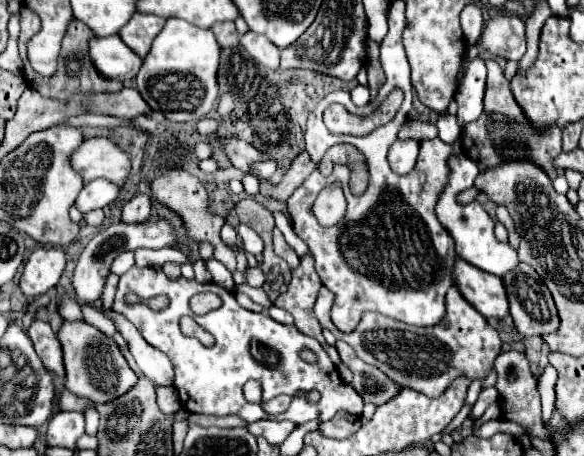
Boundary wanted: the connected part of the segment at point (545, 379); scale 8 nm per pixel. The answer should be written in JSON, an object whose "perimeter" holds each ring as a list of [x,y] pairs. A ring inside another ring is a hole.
{"perimeter":[[[545,366],[541,376],[539,376],[539,394],[541,394],[541,402],[543,402],[543,420],[545,424],[549,422],[553,408],[555,408],[555,382],[557,382],[558,373],[553,366]]]}

